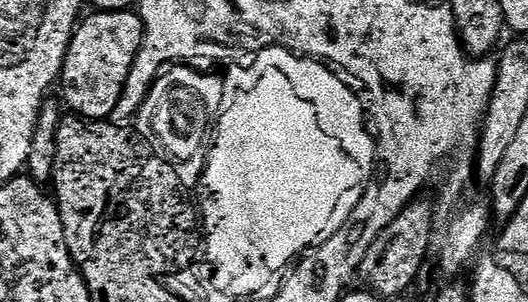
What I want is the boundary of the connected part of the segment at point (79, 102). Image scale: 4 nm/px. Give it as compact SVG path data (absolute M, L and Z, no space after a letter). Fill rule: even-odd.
M86 16L81 24L76 26L73 39L69 43L69 49L65 52L65 62L61 64L59 74L59 86L61 93L65 96L67 104L73 108L74 114L85 119L105 119L113 112L119 98L119 77L117 81L117 60L124 55L125 49L117 45L117 25L113 21L104 21L101 17Z

